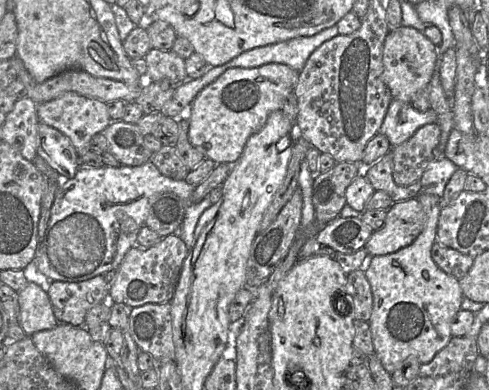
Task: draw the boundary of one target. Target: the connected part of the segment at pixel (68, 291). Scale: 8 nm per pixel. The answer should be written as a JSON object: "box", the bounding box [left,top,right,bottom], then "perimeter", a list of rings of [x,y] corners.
{"box":[47,275,110,327],"perimeter":[[[101,275],[81,282],[51,281],[47,294],[59,323],[84,327],[87,312],[108,301],[110,283]]]}

